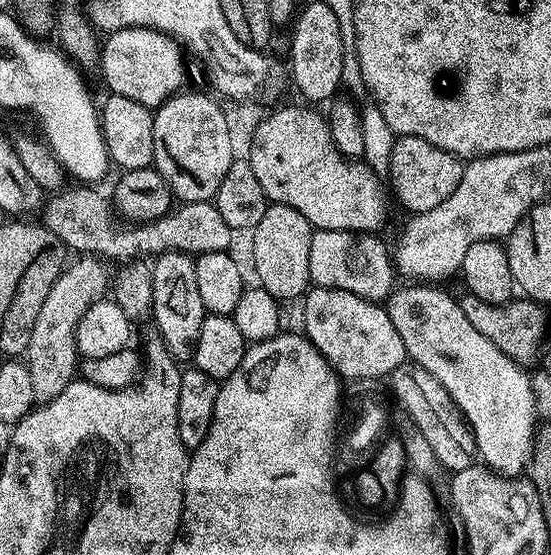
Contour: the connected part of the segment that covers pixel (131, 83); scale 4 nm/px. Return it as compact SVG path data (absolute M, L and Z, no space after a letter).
M128 28L118 30L105 40L107 42L103 41L100 46L100 66L102 62L102 74L113 93L157 108L183 89L182 77L186 74L182 67L184 50L169 35L148 28Z

